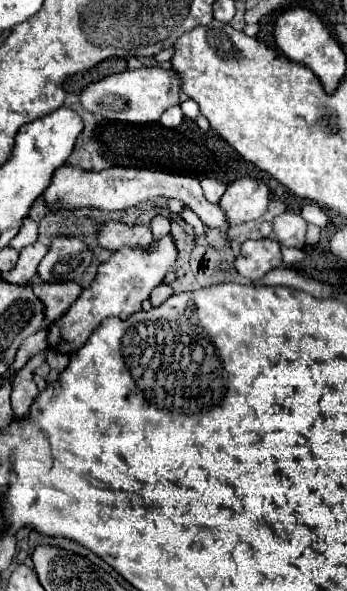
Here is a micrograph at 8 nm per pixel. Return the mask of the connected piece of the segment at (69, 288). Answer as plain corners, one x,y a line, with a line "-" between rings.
74,281
68,283
38,283
34,285
36,297
44,305
46,313
46,325
52,325
52,321
58,321
62,313
78,299
82,293
82,287
78,287

